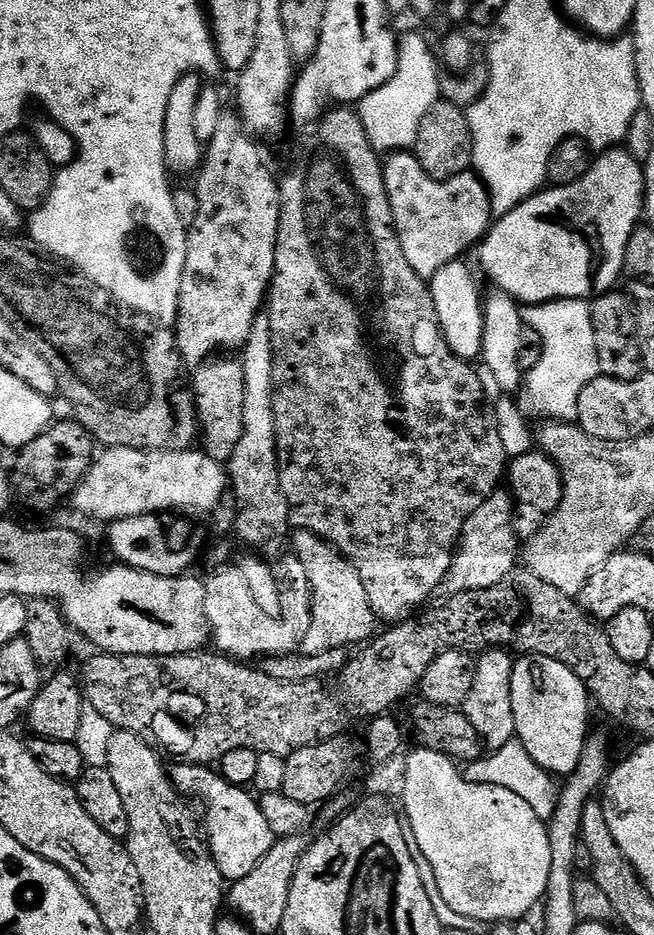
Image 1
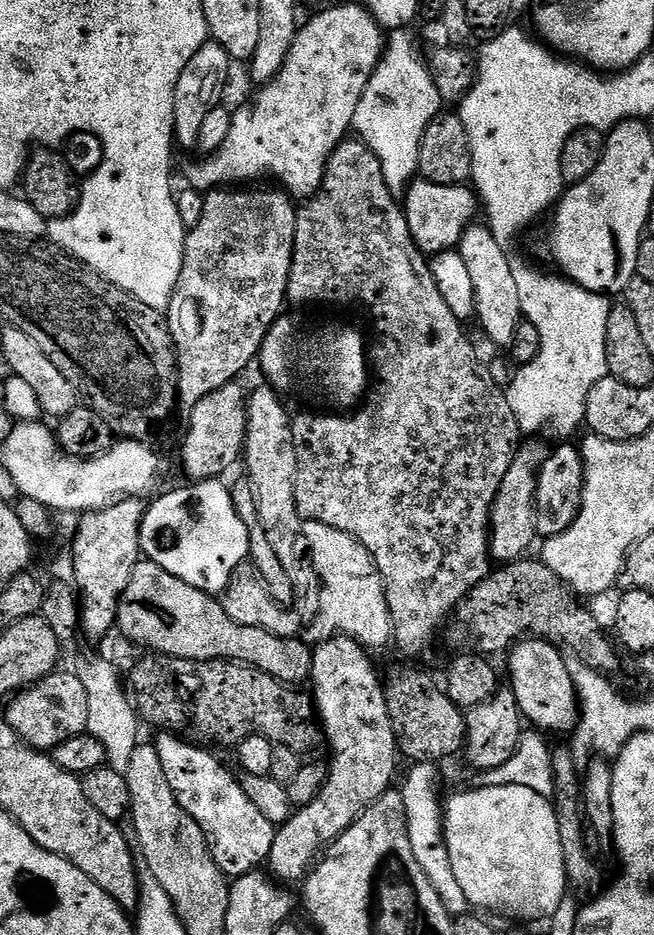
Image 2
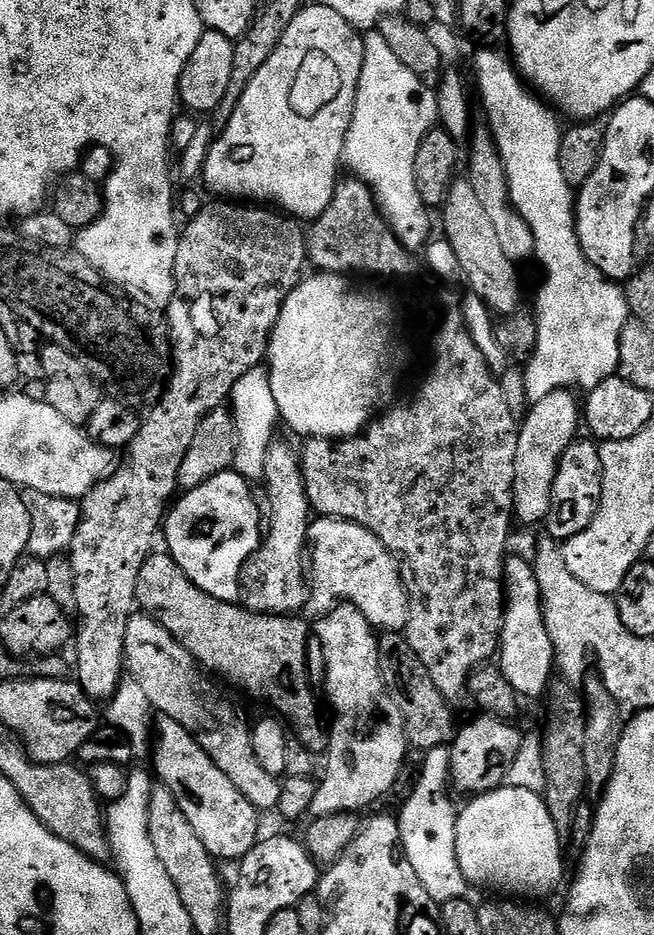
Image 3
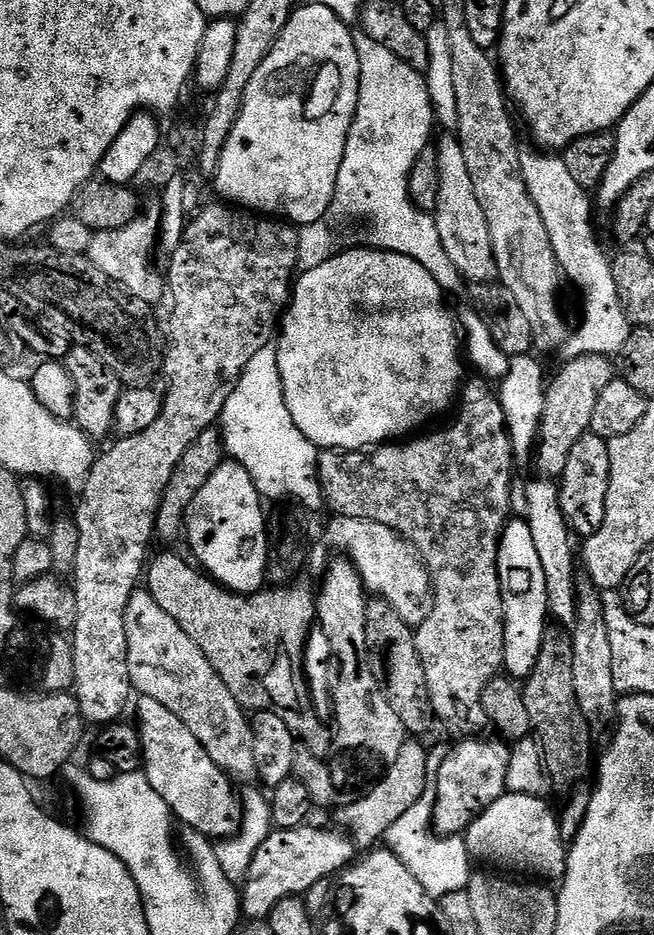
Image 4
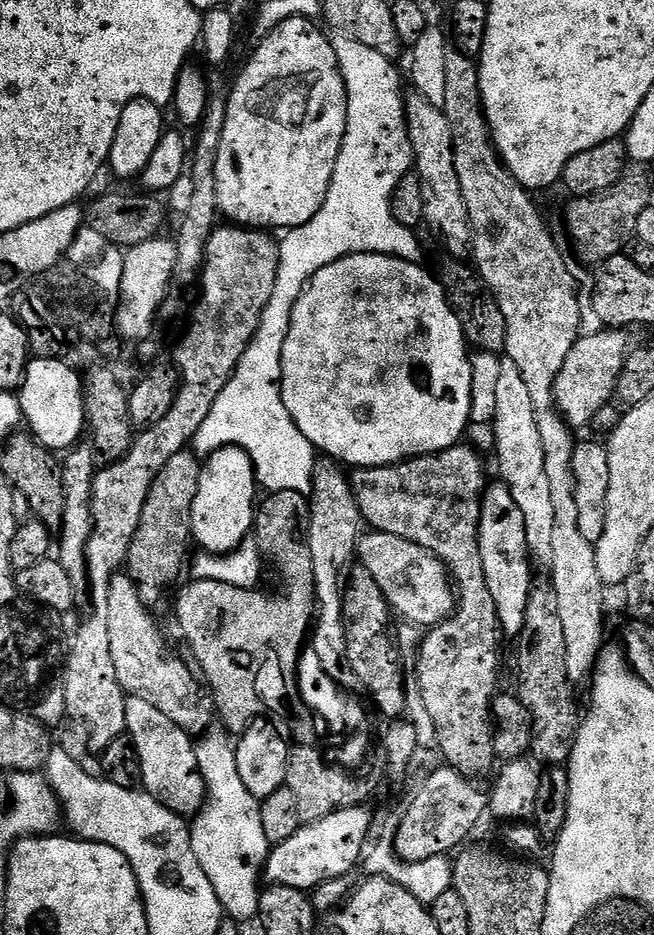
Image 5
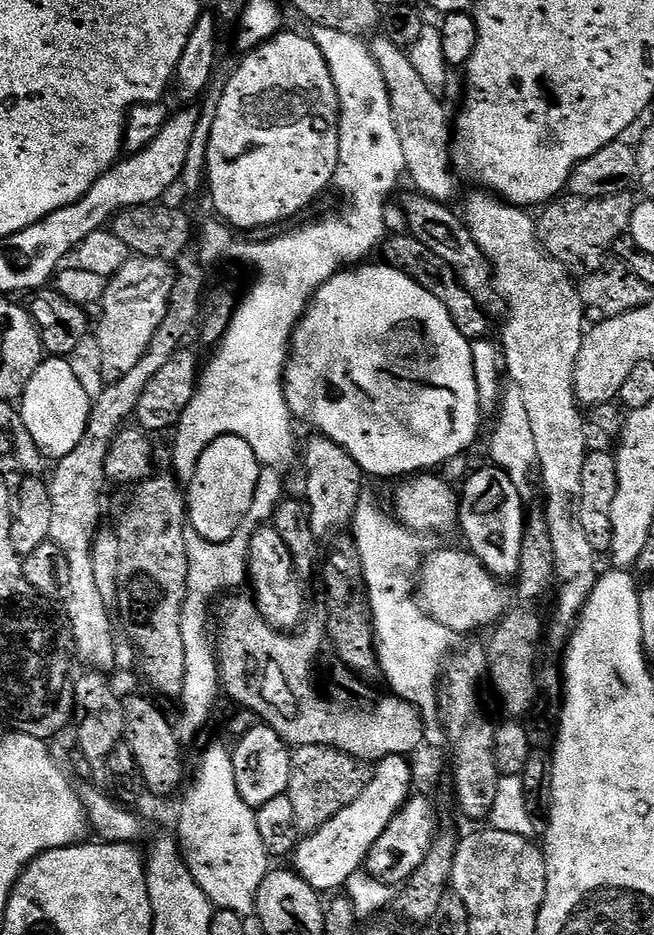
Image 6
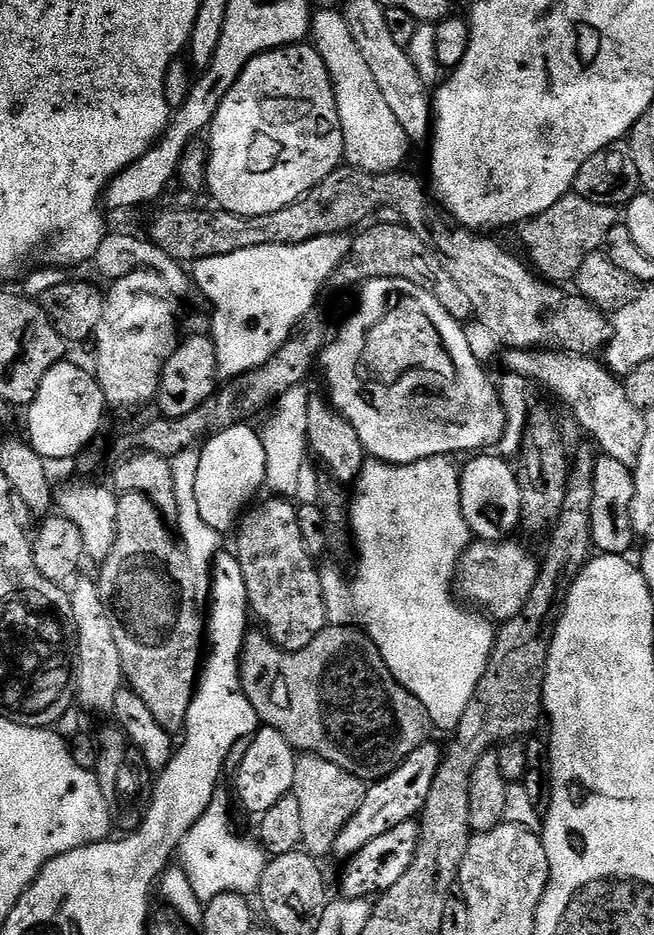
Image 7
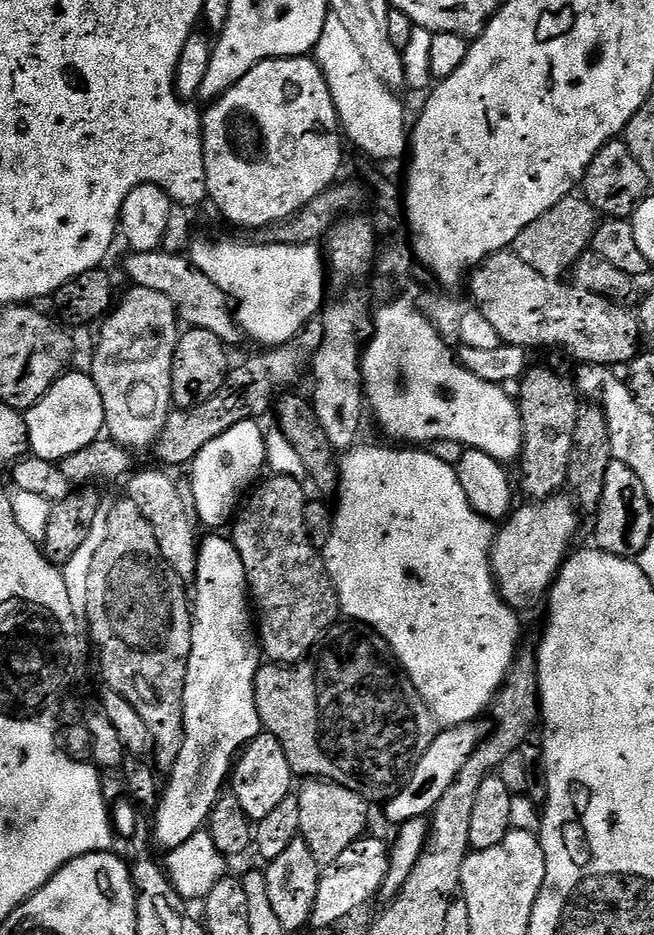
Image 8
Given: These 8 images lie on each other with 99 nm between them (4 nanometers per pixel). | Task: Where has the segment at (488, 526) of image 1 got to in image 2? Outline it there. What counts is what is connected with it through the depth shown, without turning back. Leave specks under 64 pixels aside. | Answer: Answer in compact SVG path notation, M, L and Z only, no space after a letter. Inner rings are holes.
M524 444L519 445L513 455L510 470L506 470L506 478L502 478L502 486L498 490L495 502L492 503L490 517L490 556L496 562L511 562L519 560L531 546L536 534L536 476L548 455L549 445Z

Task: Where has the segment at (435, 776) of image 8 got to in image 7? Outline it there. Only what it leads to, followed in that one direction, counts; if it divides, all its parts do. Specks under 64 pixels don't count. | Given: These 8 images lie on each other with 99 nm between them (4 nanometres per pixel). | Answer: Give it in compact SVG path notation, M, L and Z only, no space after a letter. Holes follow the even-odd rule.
M429 742L414 750L414 754L410 754L410 758L403 760L388 776L375 781L365 791L358 810L348 819L346 826L342 826L332 846L331 855L337 856L340 862L347 862L358 850L362 850L362 846L366 846L366 842L374 842L374 838L386 834L386 830L394 830L394 826L402 826L402 822L416 820L424 809L426 794L430 794L441 755L441 745Z

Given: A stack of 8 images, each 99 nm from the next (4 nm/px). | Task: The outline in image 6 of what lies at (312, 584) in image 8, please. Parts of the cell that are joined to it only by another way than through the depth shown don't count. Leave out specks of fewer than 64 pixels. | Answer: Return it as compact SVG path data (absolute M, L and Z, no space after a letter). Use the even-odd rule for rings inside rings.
M275 526L258 529L250 542L247 579L250 586L252 584L251 595L256 601L256 609L279 632L291 633L305 623L304 611L308 608L308 596L304 593L304 584L299 575L301 573L296 561Z

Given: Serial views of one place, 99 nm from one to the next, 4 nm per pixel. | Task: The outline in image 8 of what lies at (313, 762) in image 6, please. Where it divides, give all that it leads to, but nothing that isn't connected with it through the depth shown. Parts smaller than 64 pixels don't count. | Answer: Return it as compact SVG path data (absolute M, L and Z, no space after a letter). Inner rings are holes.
M308 778L301 784L304 785L300 789L298 788L299 839L307 842L310 846L310 854L314 854L314 858L321 866L327 866L330 862L334 862L334 858L338 858L338 854L342 854L342 850L346 850L367 833L364 831L368 828L368 808L370 808L370 804L354 790L346 790L346 786L332 784L329 780Z

